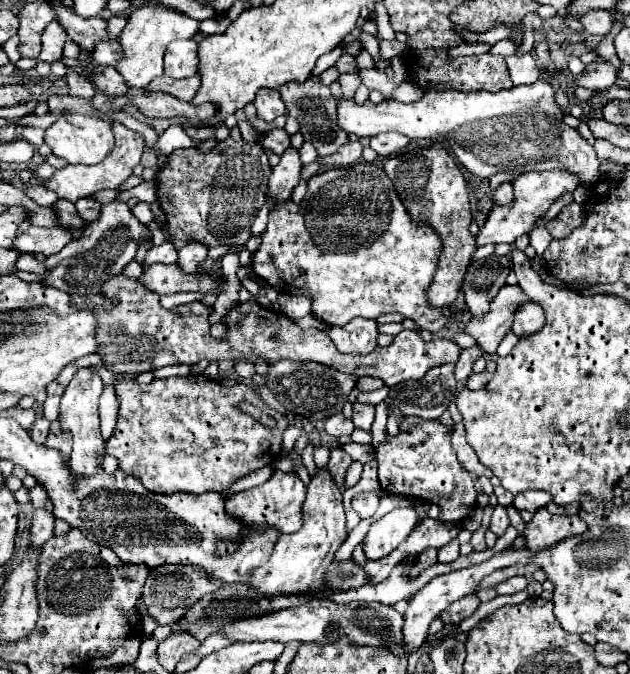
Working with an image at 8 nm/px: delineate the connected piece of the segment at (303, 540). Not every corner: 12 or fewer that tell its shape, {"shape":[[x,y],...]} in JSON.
{"shape":[[327,467],[307,485],[303,527],[279,535],[251,587],[315,593],[347,539]]}

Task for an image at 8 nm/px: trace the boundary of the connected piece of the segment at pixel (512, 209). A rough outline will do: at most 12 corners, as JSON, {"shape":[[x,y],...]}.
{"shape":[[569,171],[523,173],[513,203],[493,207],[477,247],[513,243],[571,193]]}

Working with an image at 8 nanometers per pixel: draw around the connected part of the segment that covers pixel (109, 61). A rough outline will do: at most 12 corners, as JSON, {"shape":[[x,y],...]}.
{"shape":[[99,41],[93,59],[105,67],[115,67],[119,55],[111,51],[111,41]]}

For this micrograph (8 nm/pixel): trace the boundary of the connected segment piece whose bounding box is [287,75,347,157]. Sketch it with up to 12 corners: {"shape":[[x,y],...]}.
{"shape":[[287,83],[289,117],[321,157],[347,143],[329,87]]}

